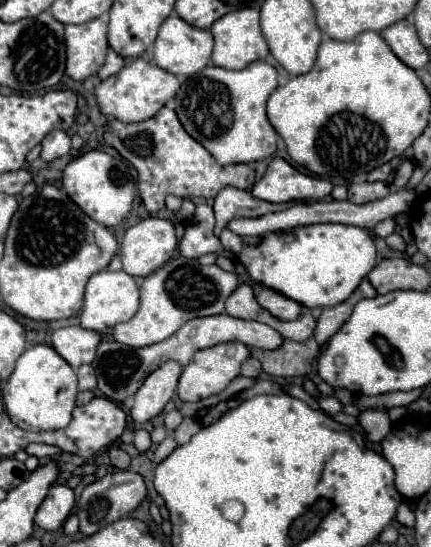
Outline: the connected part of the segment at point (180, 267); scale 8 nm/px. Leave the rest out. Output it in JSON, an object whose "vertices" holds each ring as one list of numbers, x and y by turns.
{"vertices":[[175,257,155,273,147,275,141,285,141,307,137,315,113,327,113,339,131,345,147,347,171,337,185,321,195,317,219,315,225,311,227,297,237,287,237,275,223,271,219,265,197,265,191,259]]}

